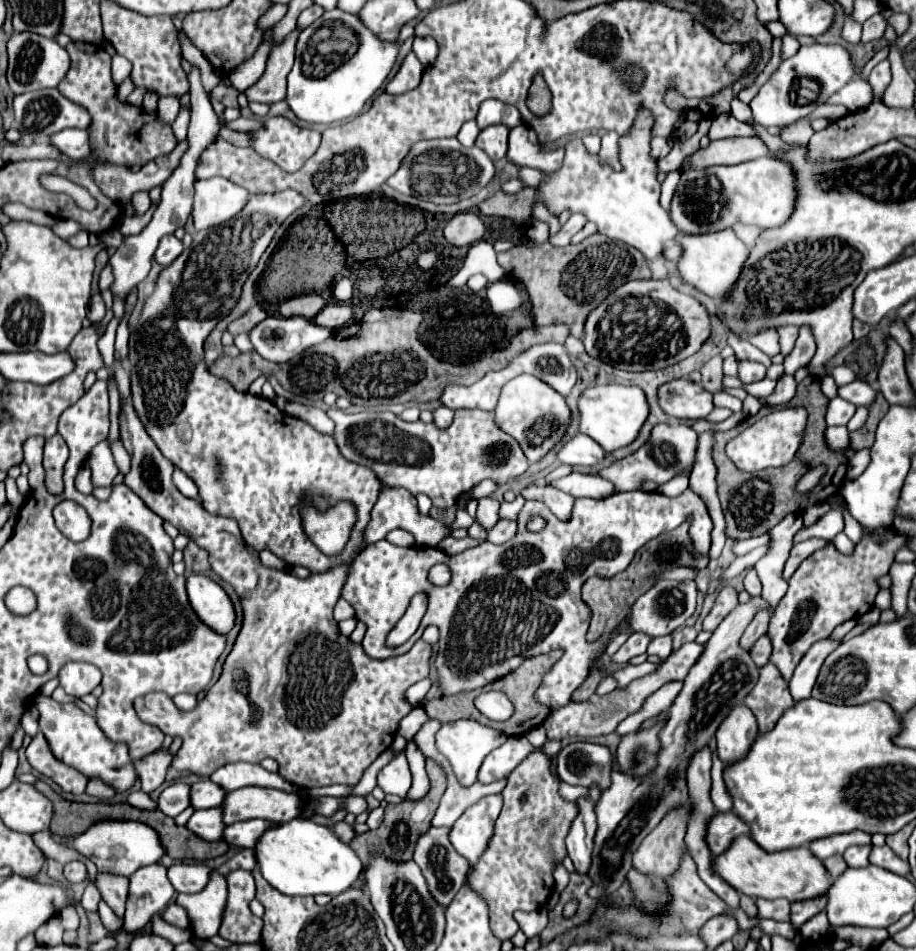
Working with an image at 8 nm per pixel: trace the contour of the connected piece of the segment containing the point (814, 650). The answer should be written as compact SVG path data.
M825 637L811 645L809 653L805 653L805 657L797 665L797 669L789 681L789 689L791 689L791 695L795 701L811 697L811 689L817 681L817 673L823 665L825 657L829 653L833 653L833 649L837 649L839 645L841 645L841 639L831 639L831 637Z

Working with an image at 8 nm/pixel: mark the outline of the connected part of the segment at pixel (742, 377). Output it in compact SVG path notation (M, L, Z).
M739 361L739 381L743 385L747 383L755 383L755 381L761 381L765 377L765 367L761 363L753 363L753 361Z

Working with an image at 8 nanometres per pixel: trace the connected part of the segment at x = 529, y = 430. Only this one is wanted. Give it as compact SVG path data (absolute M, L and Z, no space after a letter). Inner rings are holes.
M519 375L507 381L501 389L495 423L509 435L517 439L525 457L535 463L539 461L559 439L563 439L565 429L569 425L569 407L565 397L553 391L547 383L533 375Z

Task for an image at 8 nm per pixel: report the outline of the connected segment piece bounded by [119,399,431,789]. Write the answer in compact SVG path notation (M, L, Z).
M131 399L121 403L119 427L121 435L131 439L131 471L125 475L125 485L131 487L153 513L175 525L183 535L209 553L211 569L223 581L233 585L243 607L241 631L223 661L217 683L201 699L203 703L197 703L191 711L181 711L165 693L149 693L137 697L137 715L145 723L157 723L165 735L181 737L183 745L171 765L199 777L209 777L215 769L227 763L259 763L261 759L271 757L279 763L277 773L295 787L307 789L335 783L351 787L357 785L363 771L391 747L399 721L413 709L405 699L405 691L413 683L429 677L431 645L419 639L405 655L391 657L387 661L371 659L363 649L339 649L339 627L333 619L333 607L341 597L351 563L337 565L325 573L311 573L307 579L293 577L287 571L263 567L259 553L241 539L237 521L211 515L197 499L189 499L179 493L171 481L173 465L161 455L153 439L147 435Z

